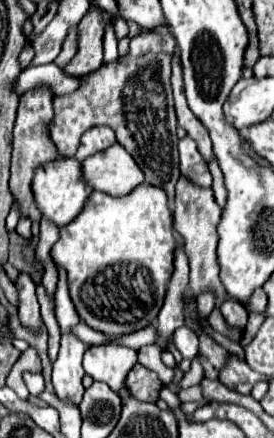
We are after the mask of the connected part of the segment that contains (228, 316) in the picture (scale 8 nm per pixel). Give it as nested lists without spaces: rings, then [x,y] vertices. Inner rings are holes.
[[[226,301],[226,303],[222,303],[220,311],[222,311],[222,317],[224,317],[224,321],[226,321],[228,327],[244,329],[244,325],[246,325],[246,321],[248,321],[248,313],[244,311],[244,307],[242,307],[240,303]]]

